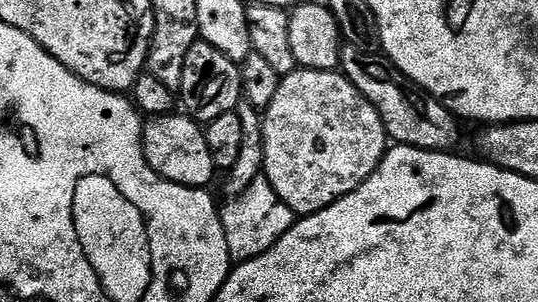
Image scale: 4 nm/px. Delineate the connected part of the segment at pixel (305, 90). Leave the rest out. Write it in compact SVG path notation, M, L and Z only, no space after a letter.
M296 68L295 72L280 80L273 103L262 114L265 159L263 173L273 191L295 215L316 213L349 195L381 163L389 148L389 138L374 107L349 83L342 72L326 73Z

